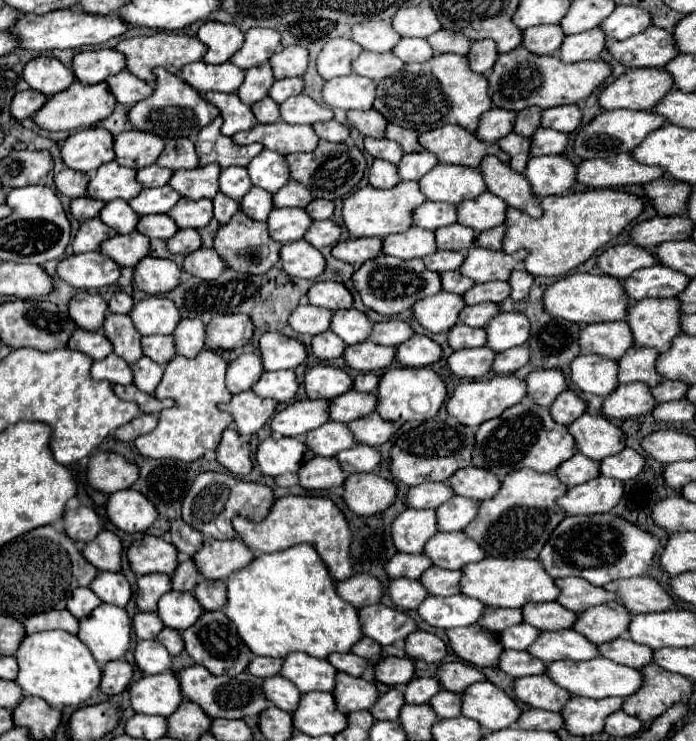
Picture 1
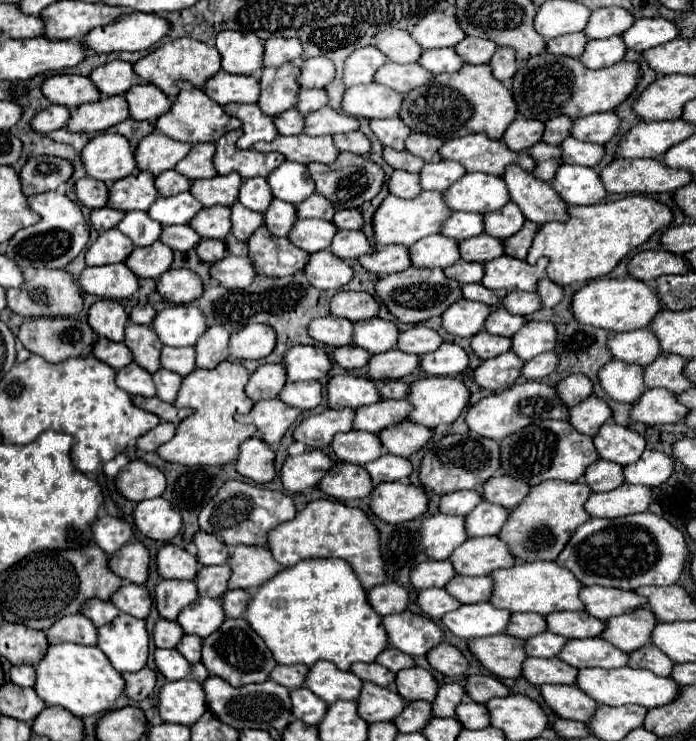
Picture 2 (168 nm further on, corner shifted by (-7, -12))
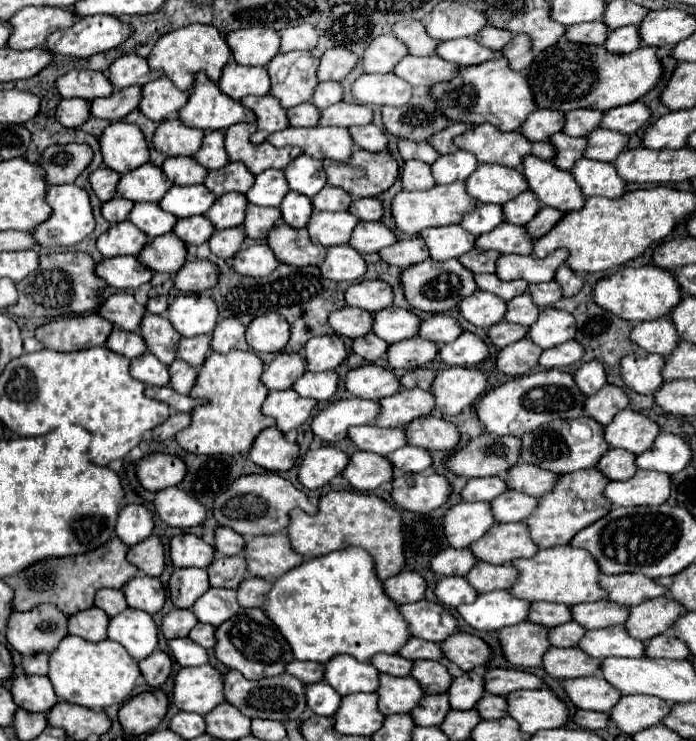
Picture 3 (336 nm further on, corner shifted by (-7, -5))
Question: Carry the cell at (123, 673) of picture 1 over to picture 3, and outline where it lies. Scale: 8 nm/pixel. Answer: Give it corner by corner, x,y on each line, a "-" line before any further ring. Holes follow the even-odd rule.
153,651
147,659
139,661
139,669
141,669
141,675
145,677
145,683
149,687
159,687
167,681
169,673
171,673
171,667
173,667
173,661
167,653
163,651

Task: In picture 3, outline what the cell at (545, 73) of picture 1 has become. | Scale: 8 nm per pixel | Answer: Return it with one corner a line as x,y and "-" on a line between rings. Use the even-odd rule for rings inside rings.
561,37
555,45
535,55
527,69
527,81
539,109
607,111
643,97
661,79
661,61
655,47
639,47
627,55
611,55
599,45
579,45

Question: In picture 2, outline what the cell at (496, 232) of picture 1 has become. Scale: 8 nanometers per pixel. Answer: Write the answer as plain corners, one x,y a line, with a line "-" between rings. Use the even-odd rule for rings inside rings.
527,220
515,236
505,240
505,254
513,256
513,258
525,258
531,244
533,244
533,238
535,238
537,230
539,230
539,224
533,224
533,222

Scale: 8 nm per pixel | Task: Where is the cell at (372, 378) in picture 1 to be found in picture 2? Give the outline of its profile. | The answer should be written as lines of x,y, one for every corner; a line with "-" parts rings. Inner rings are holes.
389,380
381,386
381,398
395,398
395,400
401,400
405,398
409,392
409,384
403,382
403,380

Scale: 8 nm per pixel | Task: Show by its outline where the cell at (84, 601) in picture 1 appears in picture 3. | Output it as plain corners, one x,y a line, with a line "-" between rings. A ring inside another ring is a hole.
99,589
99,593
95,595
95,607
103,609
109,617
115,617
123,609
127,609
127,601
119,589

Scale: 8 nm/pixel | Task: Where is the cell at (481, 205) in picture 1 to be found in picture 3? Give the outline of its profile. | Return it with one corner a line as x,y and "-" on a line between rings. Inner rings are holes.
525,191
503,205
505,221
513,225
527,225
537,211
539,203
535,201
535,197
531,197
531,191

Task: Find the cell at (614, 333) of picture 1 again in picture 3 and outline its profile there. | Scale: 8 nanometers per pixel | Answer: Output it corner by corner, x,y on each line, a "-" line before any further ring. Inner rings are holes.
655,319
637,323
631,329
631,341
637,343
641,349
659,349
647,353
657,353
661,357
667,357
667,353
671,353
671,349
675,349
675,345
679,343
679,335
669,319

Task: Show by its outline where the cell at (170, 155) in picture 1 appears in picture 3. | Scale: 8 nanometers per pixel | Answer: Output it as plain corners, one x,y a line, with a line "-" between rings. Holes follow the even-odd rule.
207,131
203,137
203,143
199,151
193,155
193,159
203,165
205,169
221,169
227,165
227,153
223,149
223,131

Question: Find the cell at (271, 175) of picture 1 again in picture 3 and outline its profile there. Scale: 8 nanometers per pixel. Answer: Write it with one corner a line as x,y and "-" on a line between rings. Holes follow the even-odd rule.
307,155
295,157
285,169
285,179
291,191
297,191
301,195
313,197
325,187
325,173
321,167
321,161
311,159

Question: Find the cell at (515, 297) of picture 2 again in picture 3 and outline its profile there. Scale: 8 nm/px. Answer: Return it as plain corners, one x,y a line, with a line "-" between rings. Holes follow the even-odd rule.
547,281
547,283
535,283
527,287
527,293
531,293
531,299
535,301
535,305
539,309
547,307
543,303
555,303
557,299
561,299
561,289
559,285
555,285
555,281

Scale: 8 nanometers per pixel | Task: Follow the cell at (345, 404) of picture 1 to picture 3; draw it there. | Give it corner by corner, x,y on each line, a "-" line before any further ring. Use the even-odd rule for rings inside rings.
401,389
395,395
379,399
381,409
379,409
379,415
375,417
373,423
377,427
401,427
421,415
429,415
433,405
435,405
435,397
431,397
429,391

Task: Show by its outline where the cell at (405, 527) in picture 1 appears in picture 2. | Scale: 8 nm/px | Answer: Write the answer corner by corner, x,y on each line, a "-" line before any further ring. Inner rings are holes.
435,514
421,526
421,544
433,560
447,560
467,538
465,516

